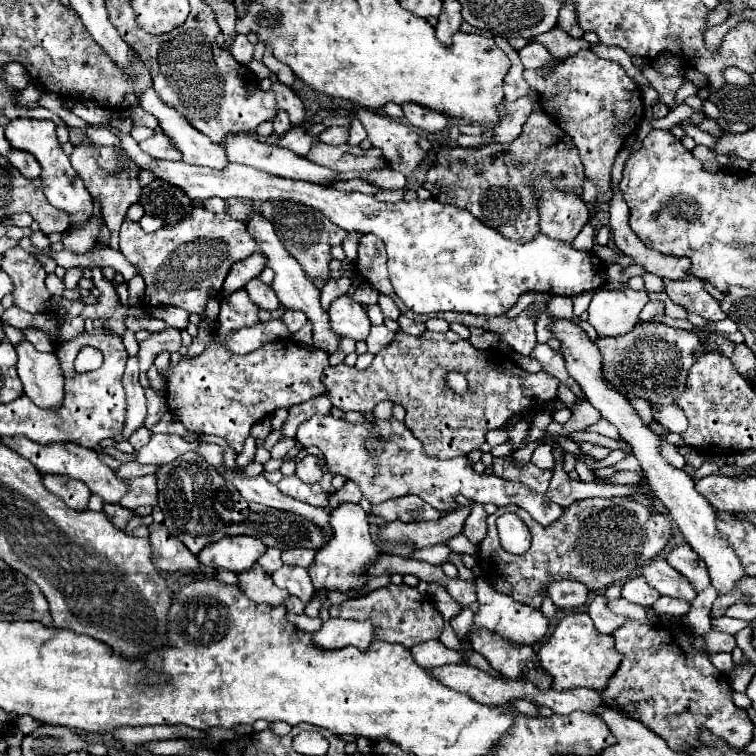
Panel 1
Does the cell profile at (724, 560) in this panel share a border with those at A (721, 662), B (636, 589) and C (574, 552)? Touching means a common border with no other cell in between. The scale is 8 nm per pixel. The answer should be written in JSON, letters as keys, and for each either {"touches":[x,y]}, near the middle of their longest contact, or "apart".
{"A":"apart","B":"apart","C":{"touches":[671,522]}}

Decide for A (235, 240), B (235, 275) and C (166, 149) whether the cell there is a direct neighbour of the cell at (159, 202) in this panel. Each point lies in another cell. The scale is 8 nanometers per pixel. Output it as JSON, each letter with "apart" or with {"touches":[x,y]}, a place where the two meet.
{"A":{"touches":[179,220]},"B":"apart","C":"apart"}

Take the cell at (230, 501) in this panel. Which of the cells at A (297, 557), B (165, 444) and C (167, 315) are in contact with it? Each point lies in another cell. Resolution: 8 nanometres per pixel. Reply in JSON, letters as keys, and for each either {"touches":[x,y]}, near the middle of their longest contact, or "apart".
{"A":{"touches":[299,547]},"B":{"touches":[177,457]},"C":"apart"}

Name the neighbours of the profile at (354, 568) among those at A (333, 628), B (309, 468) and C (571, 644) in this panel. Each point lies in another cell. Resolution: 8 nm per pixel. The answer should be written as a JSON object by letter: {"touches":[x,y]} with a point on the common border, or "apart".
{"A":"apart","B":"apart","C":"apart"}

